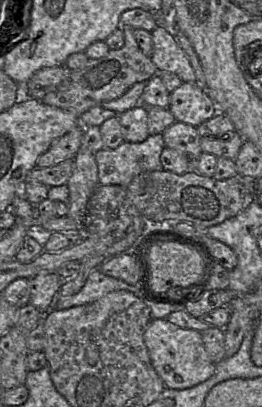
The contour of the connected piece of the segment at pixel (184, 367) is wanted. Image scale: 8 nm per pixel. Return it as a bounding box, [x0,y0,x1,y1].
[144,319,215,389]

